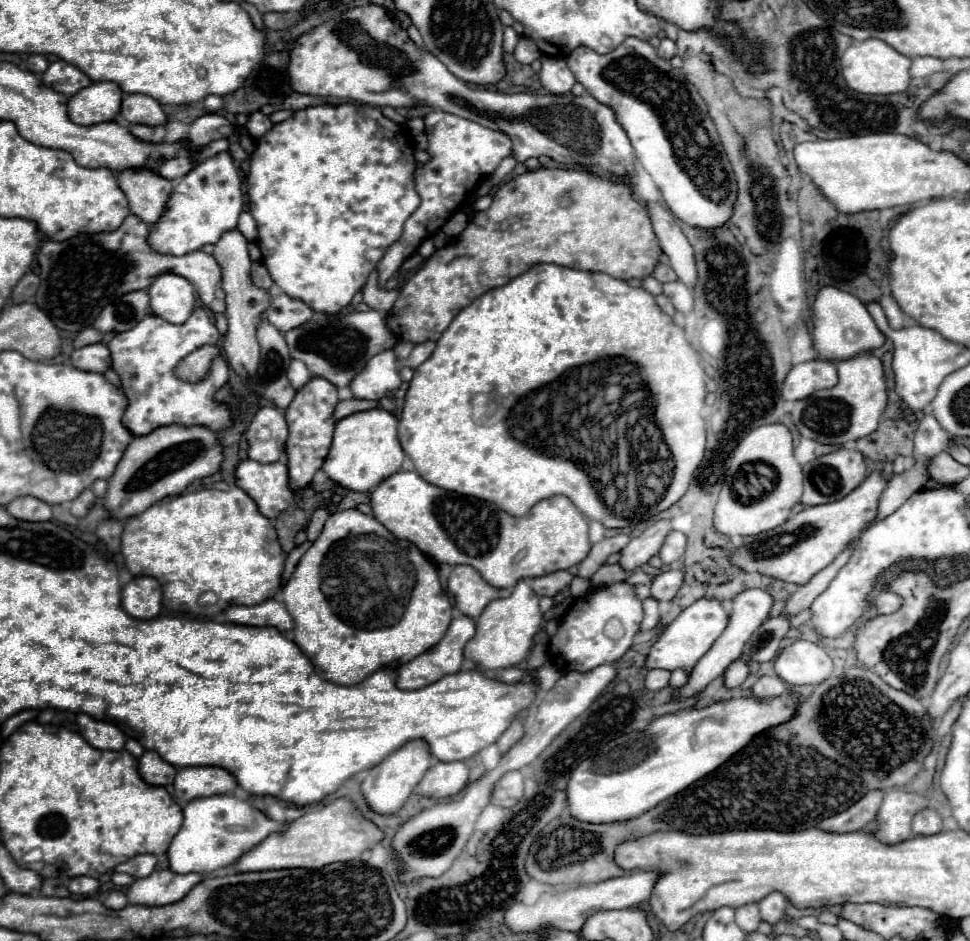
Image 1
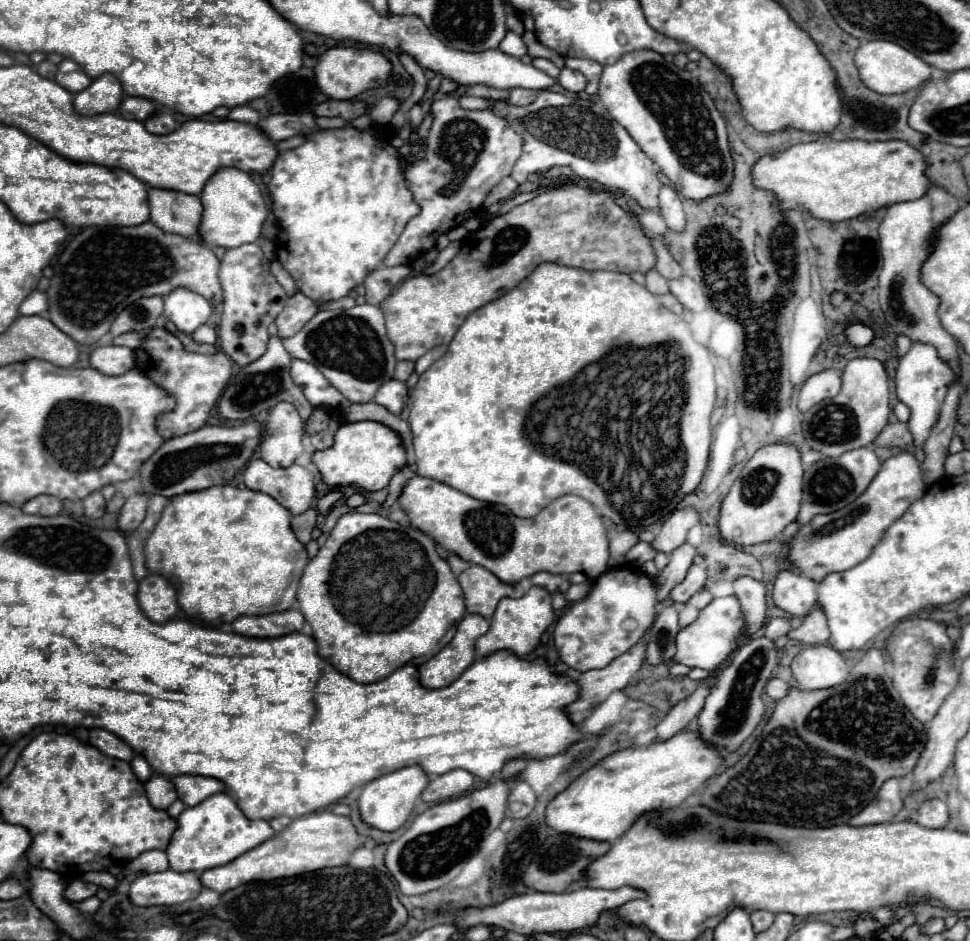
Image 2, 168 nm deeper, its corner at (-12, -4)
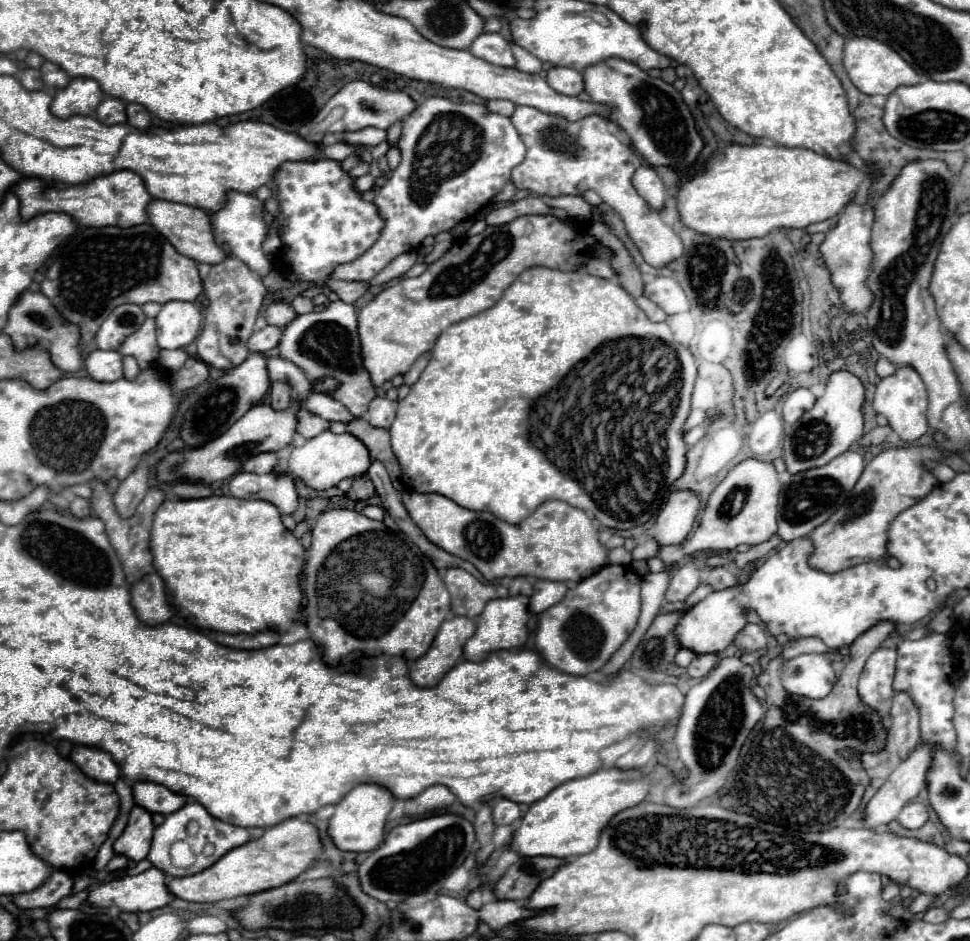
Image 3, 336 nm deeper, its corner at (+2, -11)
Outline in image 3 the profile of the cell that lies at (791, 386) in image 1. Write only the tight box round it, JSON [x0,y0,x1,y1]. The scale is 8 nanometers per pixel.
[783,389,815,423]

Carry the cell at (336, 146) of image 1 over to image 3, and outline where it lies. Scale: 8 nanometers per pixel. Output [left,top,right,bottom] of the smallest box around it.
[273,161,381,285]

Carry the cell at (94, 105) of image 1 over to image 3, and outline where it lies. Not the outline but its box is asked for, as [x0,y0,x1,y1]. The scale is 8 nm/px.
[53,77,103,119]

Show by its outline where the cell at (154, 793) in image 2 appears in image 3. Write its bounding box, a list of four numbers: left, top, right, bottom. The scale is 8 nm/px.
[113,807,153,861]

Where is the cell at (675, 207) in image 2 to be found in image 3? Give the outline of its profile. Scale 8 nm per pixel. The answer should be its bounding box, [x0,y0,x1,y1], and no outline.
[631,165,665,211]

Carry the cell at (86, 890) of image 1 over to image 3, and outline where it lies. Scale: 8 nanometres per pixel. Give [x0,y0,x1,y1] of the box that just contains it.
[13,871,73,909]

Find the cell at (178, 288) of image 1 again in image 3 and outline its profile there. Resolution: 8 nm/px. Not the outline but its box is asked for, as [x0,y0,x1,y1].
[157,301,201,349]

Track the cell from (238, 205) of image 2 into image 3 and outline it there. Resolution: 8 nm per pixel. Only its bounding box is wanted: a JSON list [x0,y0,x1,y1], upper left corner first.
[211,191,271,277]

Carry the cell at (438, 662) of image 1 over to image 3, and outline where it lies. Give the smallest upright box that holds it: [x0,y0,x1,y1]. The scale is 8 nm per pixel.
[409,617,475,687]

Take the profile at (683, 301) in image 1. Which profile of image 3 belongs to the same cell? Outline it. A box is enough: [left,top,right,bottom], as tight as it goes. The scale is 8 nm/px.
[645,277,689,315]

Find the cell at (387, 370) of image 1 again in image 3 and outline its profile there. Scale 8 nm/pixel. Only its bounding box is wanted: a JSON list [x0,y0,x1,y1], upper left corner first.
[365,397,397,429]

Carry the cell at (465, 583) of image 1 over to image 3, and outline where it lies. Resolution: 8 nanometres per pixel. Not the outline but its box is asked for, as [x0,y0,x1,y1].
[443,567,507,619]

